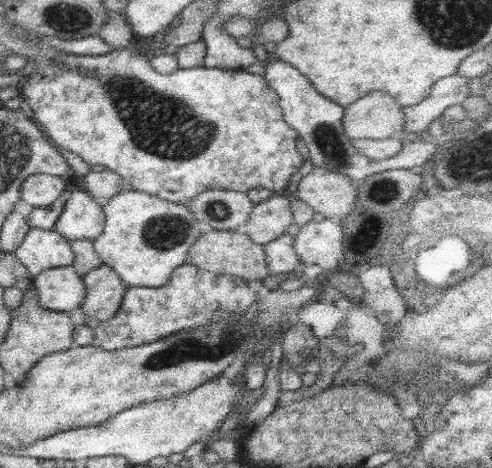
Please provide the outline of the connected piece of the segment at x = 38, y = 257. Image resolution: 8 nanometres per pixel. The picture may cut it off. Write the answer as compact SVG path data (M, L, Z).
M32 227L14 250L15 257L32 278L40 272L73 265L74 252L58 232Z

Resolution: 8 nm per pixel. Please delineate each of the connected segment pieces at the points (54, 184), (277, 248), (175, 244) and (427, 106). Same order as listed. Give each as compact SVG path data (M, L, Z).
M38 173L22 181L20 199L33 207L48 207L64 196L67 190L63 177Z
M285 233L263 246L266 265L271 274L294 273L301 269L300 256L293 249L293 238Z
M121 190L101 207L105 217L103 232L93 241L102 264L109 267L128 287L158 288L168 283L172 272L184 265L187 252L205 231L184 205L160 200L156 196L134 190Z
M458 74L440 78L432 85L430 95L426 99L412 106L403 106L406 132L425 132L430 122L443 114L446 108L461 105L462 101L470 96L468 81L470 79L462 78Z

